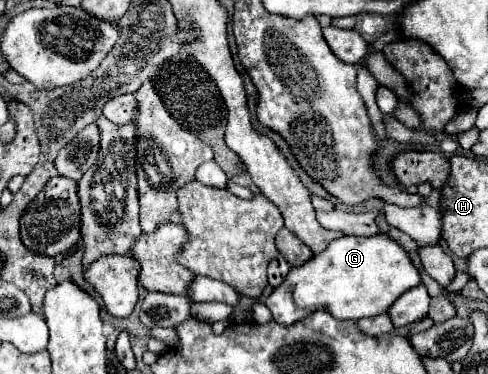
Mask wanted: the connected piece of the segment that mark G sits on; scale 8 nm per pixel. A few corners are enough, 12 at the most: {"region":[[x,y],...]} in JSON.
{"region":[[340,236],[268,296],[284,326],[320,306],[384,314],[420,284],[388,236]]}

